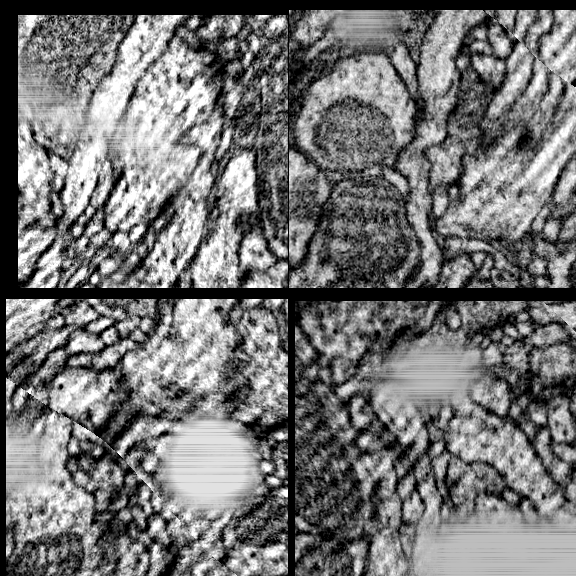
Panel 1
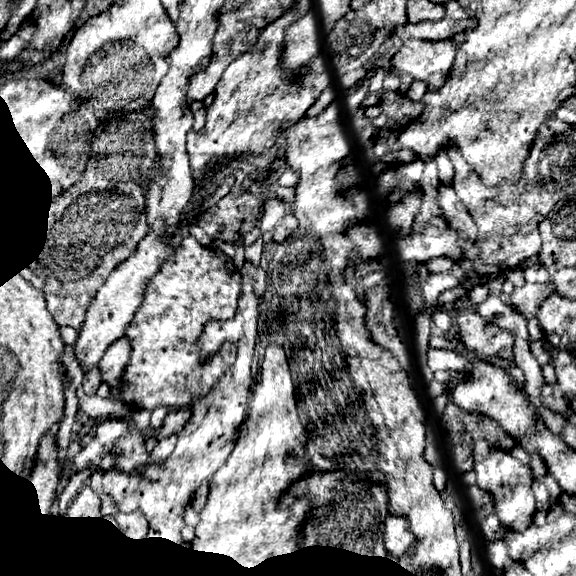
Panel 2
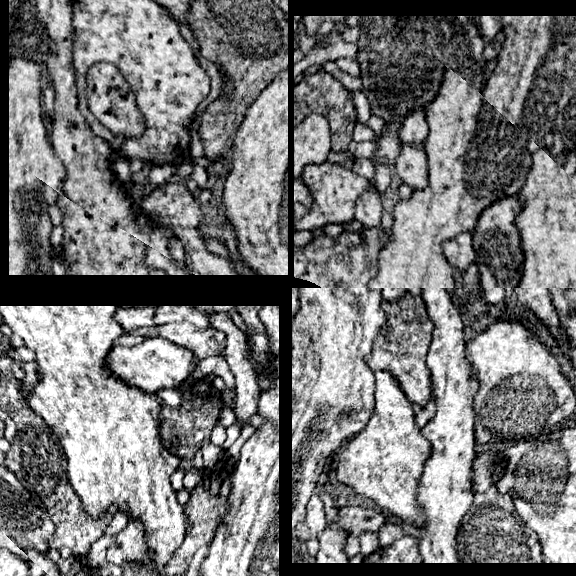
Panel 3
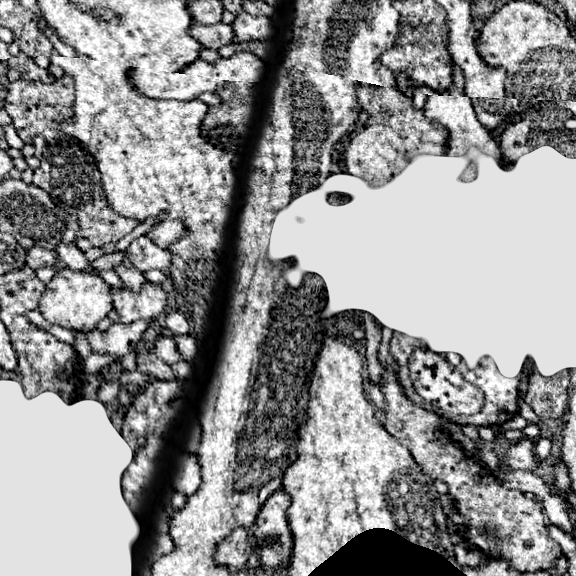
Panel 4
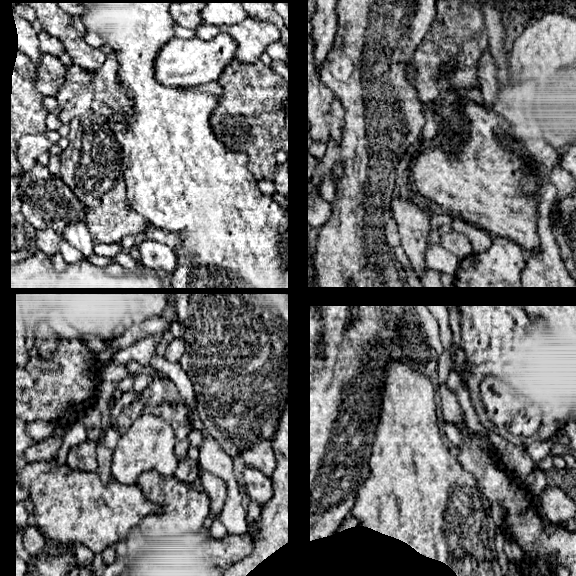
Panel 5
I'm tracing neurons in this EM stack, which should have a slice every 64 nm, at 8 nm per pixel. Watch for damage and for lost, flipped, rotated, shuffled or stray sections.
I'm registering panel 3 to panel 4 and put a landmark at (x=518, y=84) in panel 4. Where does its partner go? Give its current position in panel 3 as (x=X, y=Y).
(x=487, y=408)

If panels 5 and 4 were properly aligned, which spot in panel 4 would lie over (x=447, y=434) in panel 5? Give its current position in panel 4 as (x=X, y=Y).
(x=378, y=408)

